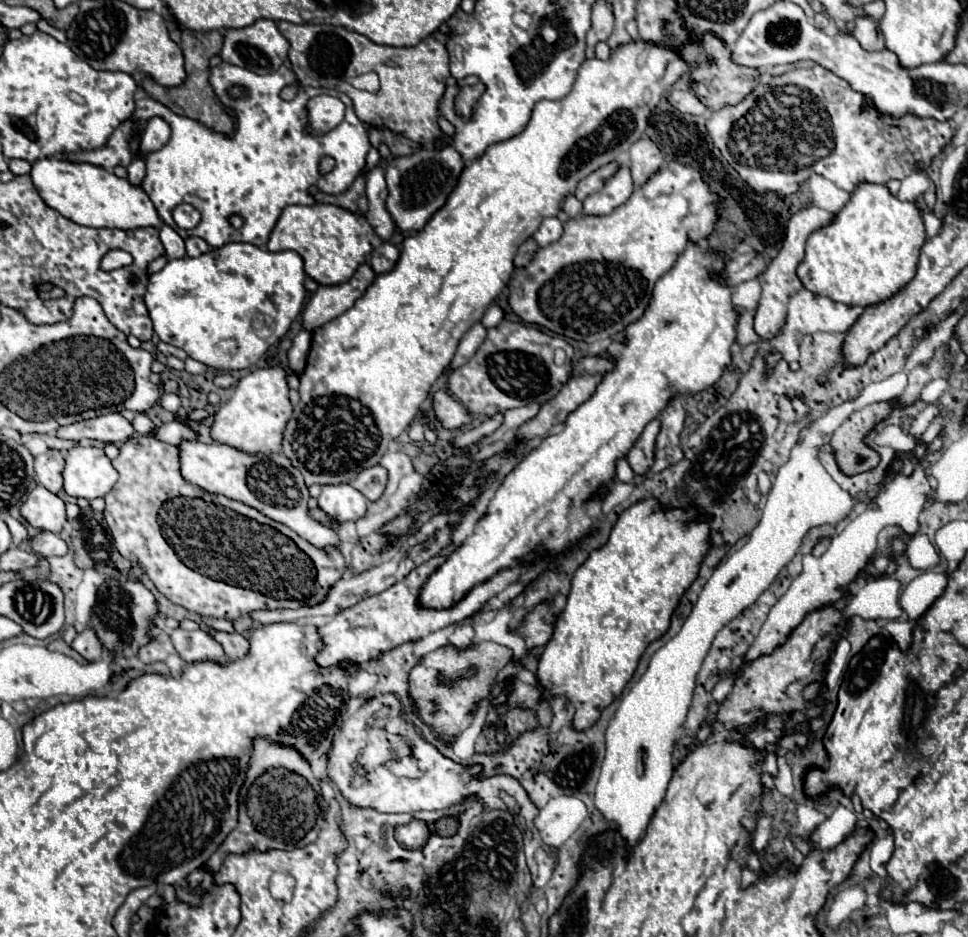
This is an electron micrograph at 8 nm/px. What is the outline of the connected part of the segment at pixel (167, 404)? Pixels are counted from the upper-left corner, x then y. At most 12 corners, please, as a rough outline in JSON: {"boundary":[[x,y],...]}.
{"boundary":[[162,394],[158,402],[164,410],[176,412],[180,398],[176,394]]}

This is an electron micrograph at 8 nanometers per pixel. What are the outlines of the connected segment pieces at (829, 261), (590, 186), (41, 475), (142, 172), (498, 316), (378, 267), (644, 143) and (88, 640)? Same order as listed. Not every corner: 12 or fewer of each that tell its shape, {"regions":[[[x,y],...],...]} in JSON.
{"regions":[[[860,182],[798,278],[870,306],[914,278],[916,202]],[[616,162],[594,170],[578,182],[576,198],[602,190],[606,178],[616,170]],[[48,450],[34,462],[38,482],[62,490],[64,458]],[[134,158],[128,166],[128,182],[142,186],[146,176],[144,160]],[[496,304],[486,310],[482,324],[496,326],[502,320],[502,310]],[[384,242],[370,254],[370,266],[384,274],[398,262],[400,250]],[[650,138],[630,148],[634,186],[644,184],[666,164]],[[90,628],[74,638],[72,648],[86,660],[98,660],[104,650]]]}

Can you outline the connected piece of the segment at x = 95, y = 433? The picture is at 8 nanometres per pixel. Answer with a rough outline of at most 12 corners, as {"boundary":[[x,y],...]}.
{"boundary":[[118,412],[56,430],[62,440],[124,442],[132,424]]}

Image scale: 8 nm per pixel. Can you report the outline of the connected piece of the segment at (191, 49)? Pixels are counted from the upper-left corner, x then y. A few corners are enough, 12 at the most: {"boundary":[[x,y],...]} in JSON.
{"boundary":[[182,30],[186,82],[164,92],[142,80],[150,98],[174,114],[232,136],[234,120],[214,96],[208,60],[222,32]]}

